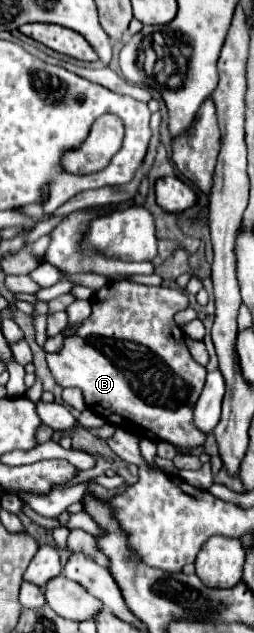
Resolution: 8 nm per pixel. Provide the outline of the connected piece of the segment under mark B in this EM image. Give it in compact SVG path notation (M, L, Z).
M127 280L107 282L91 298L91 316L75 334L63 340L59 352L47 354L47 364L55 382L61 388L79 388L89 410L101 414L113 426L129 430L137 438L163 440L173 444L179 452L201 446L205 436L193 426L193 406L203 390L207 370L193 360L185 344L185 334L173 320L173 316L187 306L189 298L181 288L143 286Z

